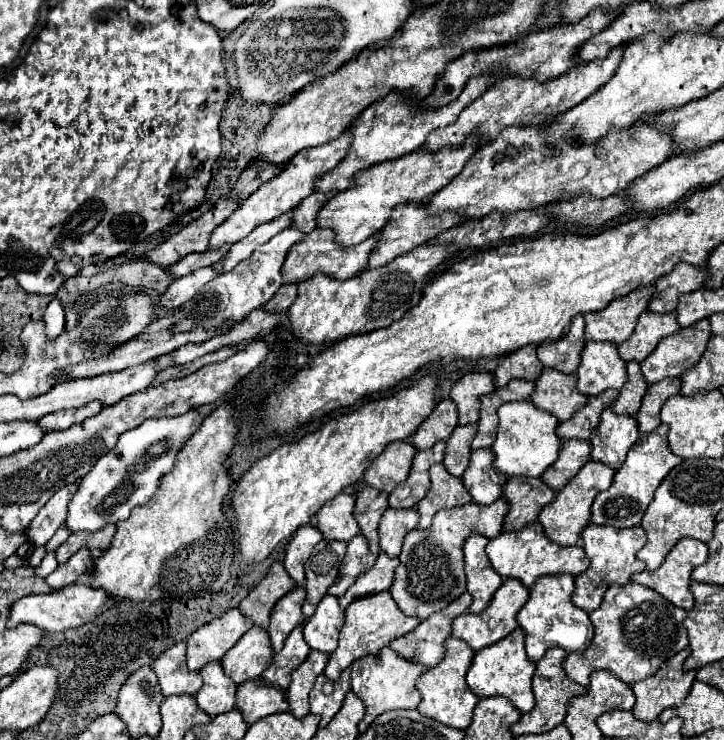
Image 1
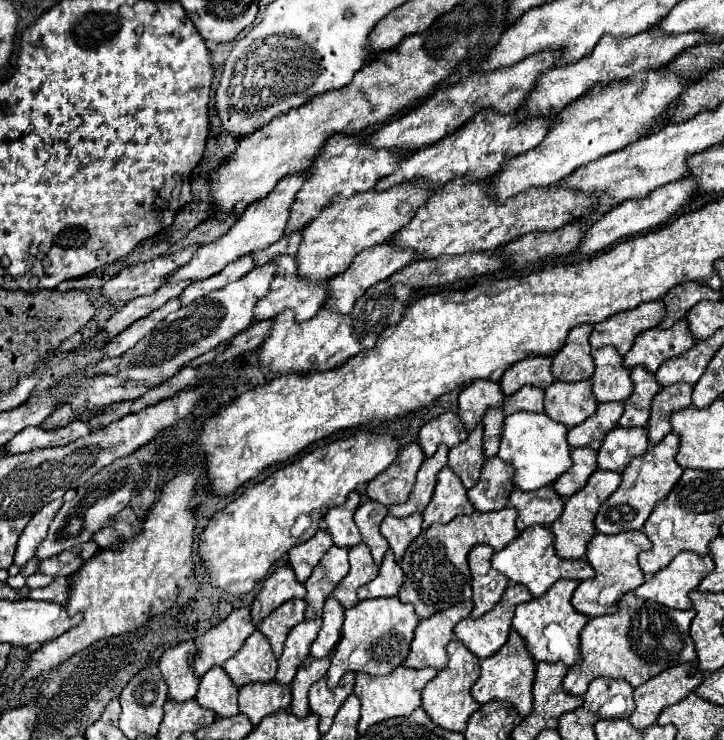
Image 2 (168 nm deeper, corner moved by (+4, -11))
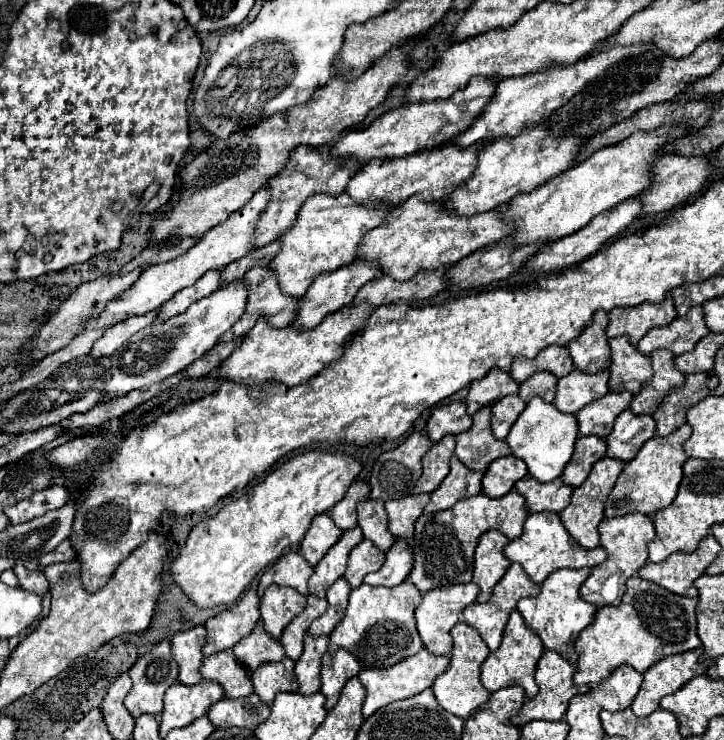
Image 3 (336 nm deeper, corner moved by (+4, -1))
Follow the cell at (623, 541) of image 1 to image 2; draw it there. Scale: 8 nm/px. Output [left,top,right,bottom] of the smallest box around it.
[572,530,652,618]

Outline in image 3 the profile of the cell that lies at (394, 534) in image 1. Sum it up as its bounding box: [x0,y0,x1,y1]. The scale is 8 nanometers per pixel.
[386,494,430,542]

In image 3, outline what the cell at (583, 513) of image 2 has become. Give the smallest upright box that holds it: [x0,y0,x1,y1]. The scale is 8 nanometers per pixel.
[560,458,624,548]

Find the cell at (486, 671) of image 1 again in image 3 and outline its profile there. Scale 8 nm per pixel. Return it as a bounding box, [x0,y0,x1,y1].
[482,610,544,698]

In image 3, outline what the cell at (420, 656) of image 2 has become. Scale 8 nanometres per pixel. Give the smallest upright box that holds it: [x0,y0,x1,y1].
[416,582,478,656]

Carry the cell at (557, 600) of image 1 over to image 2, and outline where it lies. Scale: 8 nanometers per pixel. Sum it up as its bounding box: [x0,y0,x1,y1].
[514,580,588,666]

